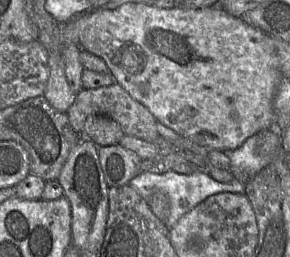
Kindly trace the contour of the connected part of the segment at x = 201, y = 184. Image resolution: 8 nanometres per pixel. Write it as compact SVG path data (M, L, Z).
M172 170L166 173L143 172L133 178L128 185L130 185L146 203L155 191L161 191L166 194L169 199L170 211L164 224L168 230L172 229L183 215L190 212L208 197L219 193L244 194L245 191L245 184L236 179L228 183L222 183L212 179L208 173L203 171L196 171L190 175L179 174Z

